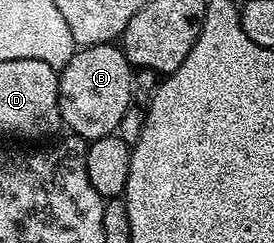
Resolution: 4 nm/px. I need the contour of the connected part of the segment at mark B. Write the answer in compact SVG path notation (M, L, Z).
M114 43L75 50L68 65L60 69L58 77L58 104L62 123L70 126L77 138L87 141L115 134L120 117L124 117L124 113L132 106L133 73L132 64L126 60L121 46Z

